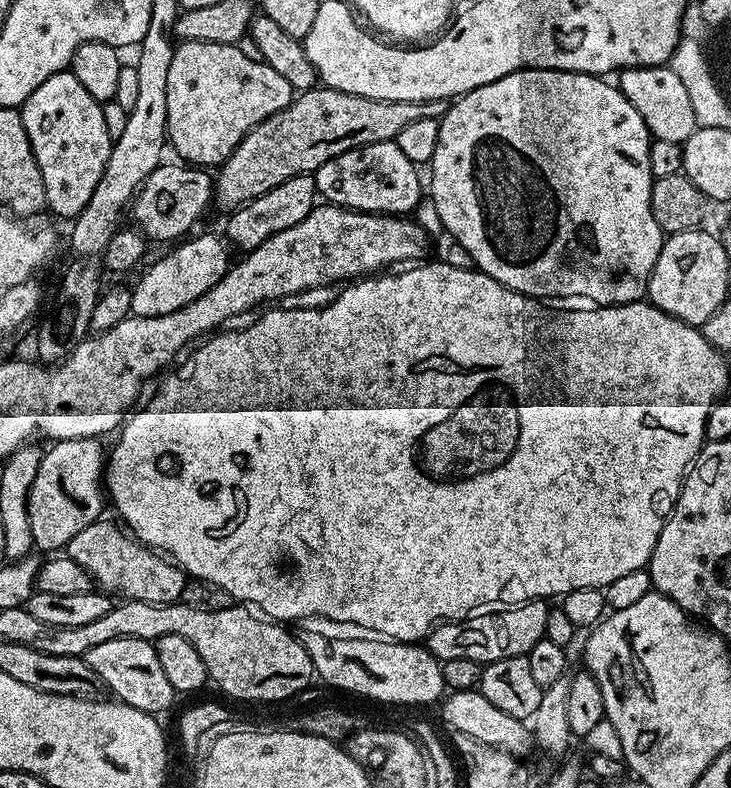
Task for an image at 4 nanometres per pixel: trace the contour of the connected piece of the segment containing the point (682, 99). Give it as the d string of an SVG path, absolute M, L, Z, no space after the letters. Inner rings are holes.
M650 66L649 68L626 68L619 73L618 87L620 93L642 114L642 122L646 122L649 133L662 142L678 142L683 144L694 134L698 127L694 118L694 105L690 102L690 94L686 85L674 74L670 66Z

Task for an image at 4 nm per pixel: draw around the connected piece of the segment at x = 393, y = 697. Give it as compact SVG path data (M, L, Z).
M308 632L302 636L304 649L310 654L312 666L317 677L320 676L332 688L353 692L356 696L369 696L384 704L432 704L445 695L444 672L441 661L437 660L427 647L419 643L405 644L387 638L368 638L372 640L335 640L324 632Z

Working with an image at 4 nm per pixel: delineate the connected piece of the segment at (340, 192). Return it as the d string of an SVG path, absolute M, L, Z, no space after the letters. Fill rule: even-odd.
M393 140L370 143L365 147L336 155L313 173L317 193L329 204L356 212L380 215L409 215L415 211L424 192L420 186L419 169Z

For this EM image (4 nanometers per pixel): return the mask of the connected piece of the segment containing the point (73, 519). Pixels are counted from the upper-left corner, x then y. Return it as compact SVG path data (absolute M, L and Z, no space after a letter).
M90 438L58 440L49 447L52 448L49 452L43 453L37 478L29 490L28 512L35 547L46 554L67 549L78 530L101 519L104 504L106 508L106 448L100 443L99 439Z

